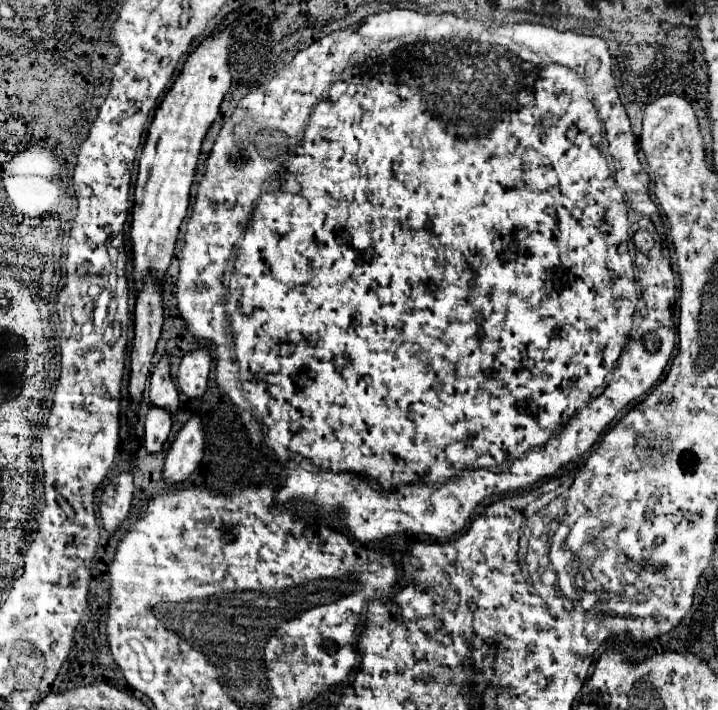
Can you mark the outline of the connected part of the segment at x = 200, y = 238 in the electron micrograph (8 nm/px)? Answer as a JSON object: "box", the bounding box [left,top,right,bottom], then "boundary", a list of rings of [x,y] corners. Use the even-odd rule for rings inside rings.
{"box":[176,9,676,543],"boundary":[[[394,9],[394,11],[384,11],[384,13],[378,13],[378,15],[370,15],[370,17],[366,17],[366,19],[364,19],[364,21],[362,21],[362,23],[358,23],[358,25],[354,25],[354,27],[348,27],[348,29],[342,29],[342,31],[334,31],[334,33],[330,33],[330,35],[326,35],[326,37],[322,37],[322,39],[318,39],[318,41],[314,41],[314,43],[312,43],[312,45],[310,45],[310,47],[308,47],[308,49],[304,49],[304,51],[298,51],[298,55],[296,55],[296,57],[294,57],[294,59],[292,59],[292,61],[290,61],[290,63],[288,63],[288,65],[286,65],[286,67],[284,67],[284,69],[282,69],[282,71],[280,71],[280,73],[278,73],[278,75],[276,75],[276,77],[274,77],[274,79],[272,79],[272,81],[270,81],[270,83],[266,83],[266,85],[262,85],[262,87],[258,87],[258,89],[256,89],[256,91],[252,91],[252,93],[248,93],[248,95],[246,95],[246,97],[244,97],[244,99],[242,99],[242,101],[240,101],[240,103],[238,103],[238,107],[236,107],[236,111],[234,111],[234,117],[232,117],[232,119],[230,119],[230,125],[232,125],[232,131],[228,131],[228,119],[226,119],[226,121],[224,121],[224,127],[222,127],[222,131],[220,131],[220,133],[218,133],[218,137],[216,137],[216,143],[214,143],[214,147],[212,147],[212,151],[210,151],[210,157],[208,157],[208,163],[206,163],[206,171],[204,171],[204,177],[202,177],[202,181],[200,181],[200,183],[198,183],[198,195],[196,195],[196,201],[194,201],[194,207],[192,207],[192,215],[190,215],[190,219],[188,219],[188,225],[186,225],[186,235],[184,235],[184,249],[182,249],[182,259],[180,259],[180,275],[178,275],[178,293],[176,293],[176,297],[178,297],[178,309],[180,309],[180,315],[182,315],[182,317],[184,317],[184,319],[186,319],[186,323],[188,323],[188,331],[190,331],[190,333],[192,333],[192,335],[194,335],[194,337],[196,337],[196,339],[206,339],[206,341],[212,341],[212,343],[216,343],[216,381],[218,381],[218,385],[220,385],[220,389],[222,389],[222,391],[224,391],[224,393],[226,393],[226,395],[228,395],[228,397],[230,397],[230,399],[232,399],[232,403],[234,403],[234,405],[238,405],[238,407],[240,407],[240,409],[244,409],[244,411],[248,411],[248,409],[252,409],[252,405],[254,405],[254,407],[256,407],[256,409],[258,409],[258,411],[260,411],[260,415],[262,415],[262,421],[264,421],[264,425],[266,425],[266,427],[268,427],[268,445],[270,445],[270,447],[278,447],[278,445],[282,445],[282,447],[286,447],[286,449],[290,449],[290,451],[292,451],[292,453],[300,453],[300,455],[302,455],[302,457],[306,457],[306,459],[310,459],[310,461],[312,461],[312,463],[314,463],[314,465],[316,465],[316,467],[320,467],[320,469],[330,469],[330,471],[323,471],[323,470],[320,470],[320,472],[319,472],[319,471],[314,471],[314,472],[309,472],[309,473],[286,473],[286,481],[284,481],[284,485],[282,485],[282,487],[280,487],[280,491],[278,491],[278,495],[276,495],[276,499],[278,499],[278,501],[280,501],[280,503],[288,503],[288,501],[292,501],[292,504],[296,504],[296,505],[297,505],[297,506],[298,506],[298,504],[300,504],[300,505],[303,505],[303,504],[313,504],[313,505],[315,505],[315,506],[316,506],[316,507],[317,507],[317,511],[319,511],[319,512],[322,512],[322,513],[325,513],[325,511],[327,511],[327,512],[329,512],[329,513],[331,513],[331,514],[332,514],[332,515],[334,515],[334,517],[335,517],[335,519],[336,519],[336,522],[337,522],[337,523],[338,523],[338,524],[339,524],[339,525],[341,525],[341,526],[342,526],[342,527],[343,527],[343,528],[344,528],[344,526],[345,526],[345,529],[346,529],[346,530],[347,530],[347,531],[348,531],[348,532],[349,532],[349,533],[350,533],[350,534],[351,534],[351,535],[354,535],[354,537],[356,537],[356,539],[358,539],[358,541],[362,541],[362,543],[366,543],[366,541],[380,541],[380,539],[384,539],[384,537],[388,537],[388,535],[398,535],[398,533],[410,533],[410,535],[420,535],[420,533],[426,533],[426,535],[432,535],[432,537],[440,537],[440,539],[444,539],[444,537],[446,537],[446,539],[448,539],[448,537],[454,537],[454,535],[456,535],[456,533],[460,533],[460,531],[462,531],[462,529],[464,529],[464,527],[466,527],[466,523],[468,523],[468,521],[470,521],[470,517],[472,517],[472,515],[474,515],[474,513],[476,513],[476,509],[478,509],[478,507],[480,507],[480,505],[482,505],[482,503],[486,503],[486,501],[484,501],[484,499],[490,499],[490,497],[504,497],[504,495],[510,495],[510,493],[518,493],[518,491],[526,491],[526,489],[528,489],[528,487],[532,487],[532,485],[536,485],[536,483],[538,483],[538,481],[542,481],[542,479],[546,479],[546,477],[552,477],[552,475],[554,475],[554,473],[556,473],[556,471],[558,471],[558,469],[560,469],[560,467],[564,467],[564,465],[566,465],[566,463],[570,463],[570,461],[574,461],[574,459],[580,459],[580,457],[584,457],[584,455],[586,455],[586,453],[588,453],[588,451],[590,451],[590,449],[592,449],[592,447],[594,447],[594,443],[596,443],[596,441],[598,441],[598,437],[600,437],[600,433],[602,433],[602,431],[604,431],[604,427],[606,427],[606,425],[610,425],[610,423],[612,423],[612,421],[614,421],[614,417],[616,417],[616,415],[618,415],[618,413],[620,413],[620,411],[622,411],[622,409],[624,409],[624,407],[626,407],[626,405],[628,405],[628,403],[632,403],[632,401],[634,401],[634,399],[638,399],[638,397],[642,397],[642,395],[644,395],[644,393],[646,393],[646,391],[648,391],[648,389],[650,389],[650,387],[652,387],[652,385],[654,385],[654,383],[656,383],[656,381],[658,381],[658,379],[660,379],[660,375],[662,375],[662,373],[664,373],[664,367],[666,367],[666,365],[668,365],[668,361],[670,361],[670,357],[672,357],[672,351],[674,351],[674,345],[676,345],[676,319],[674,319],[674,303],[676,303],[676,281],[674,281],[674,273],[672,273],[672,267],[670,267],[670,255],[668,255],[668,251],[664,251],[664,249],[666,249],[666,247],[652,247],[652,251],[650,251],[650,253],[644,253],[644,255],[642,255],[642,257],[640,257],[640,261],[638,261],[638,263],[634,263],[634,266],[633,266],[633,271],[632,271],[632,256],[633,256],[633,262],[635,262],[635,258],[636,258],[636,254],[637,254],[637,250],[636,250],[636,247],[635,247],[635,245],[634,245],[634,243],[633,243],[633,236],[634,236],[634,234],[635,234],[635,233],[636,233],[636,232],[637,232],[637,231],[632,231],[632,223],[630,223],[630,205],[628,205],[628,199],[626,199],[626,195],[622,195],[622,189],[648,189],[648,181],[650,181],[650,179],[648,179],[648,173],[646,173],[646,171],[644,171],[644,167],[642,167],[642,165],[640,165],[640,161],[638,161],[638,157],[636,157],[636,137],[634,137],[634,135],[632,135],[632,131],[630,131],[630,119],[628,119],[628,115],[626,115],[626,109],[624,109],[624,105],[622,105],[622,101],[620,101],[620,97],[618,97],[618,91],[616,91],[616,85],[614,85],[614,77],[612,77],[612,73],[610,73],[610,69],[608,69],[608,63],[606,63],[606,65],[604,65],[604,59],[606,59],[606,61],[608,61],[608,59],[610,59],[610,53],[608,53],[608,47],[606,47],[606,43],[604,43],[604,41],[602,41],[602,39],[600,39],[600,37],[592,37],[592,35],[582,35],[582,33],[574,33],[574,31],[558,31],[558,29],[552,29],[552,27],[544,27],[544,25],[540,25],[540,24],[535,24],[535,23],[515,23],[515,24],[508,24],[508,25],[506,25],[506,26],[503,26],[503,27],[488,27],[488,25],[482,25],[482,23],[478,23],[478,21],[466,21],[466,19],[460,19],[460,17],[454,17],[454,15],[450,15],[450,13],[444,13],[444,14],[439,14],[439,15],[434,15],[434,14],[421,14],[421,13],[416,13],[416,11],[408,11],[408,9]],[[356,51],[360,51],[360,55],[356,55],[356,59],[352,59],[352,69],[350,69],[350,71],[344,71],[344,69],[346,69],[346,67],[348,67],[348,61],[350,61],[350,57],[352,57],[352,53],[356,53]],[[288,151],[290,151],[290,153],[294,153],[294,157],[292,157],[292,159],[290,159],[290,161],[288,161],[288,163],[286,163],[286,165],[284,165],[284,169],[282,169],[282,163],[280,163],[280,161],[284,161],[284,159],[288,159],[288,155],[290,155],[290,153],[288,153]],[[650,287],[660,287],[660,297],[656,297],[656,295],[646,295],[646,301],[644,301],[644,300],[643,300],[643,298],[642,298],[642,292],[643,292],[643,289],[645,289],[645,290],[648,290],[648,289],[650,289]],[[634,325],[636,325],[636,333],[634,333],[634,335],[632,335],[632,337],[630,337],[630,341],[628,341],[628,335],[630,335],[630,327],[634,327]],[[232,345],[234,345],[234,351],[236,351],[236,357],[238,357],[238,363],[240,363],[240,377],[238,377],[238,363],[236,363],[236,357],[234,357],[234,353],[232,353]],[[610,371],[612,371],[612,379],[610,379],[610,383],[608,383],[608,385],[606,385],[606,389],[604,389],[604,391],[602,391],[602,395],[598,395],[598,397],[596,397],[596,399],[594,399],[594,401],[592,401],[592,403],[590,403],[590,405],[588,405],[588,407],[586,407],[586,403],[588,403],[588,401],[590,401],[590,399],[592,399],[592,395],[594,395],[594,391],[596,391],[596,389],[598,389],[598,387],[602,387],[602,385],[604,385],[604,379],[606,379],[606,375],[608,375],[608,373],[610,373]],[[560,425],[564,425],[564,427],[562,427],[562,429],[560,429],[560,433],[558,433],[558,435],[556,435],[556,437],[554,437],[554,439],[550,439],[550,437],[552,437],[552,433],[554,433],[554,431],[556,431],[556,429],[558,429],[558,427],[560,427]],[[510,461],[514,461],[514,463],[512,463],[512,467],[510,467],[510,469],[508,469],[508,471],[504,471],[504,473],[494,473],[494,471],[490,471],[490,469],[476,469],[476,467],[500,467],[500,465],[506,465],[506,463],[510,463]],[[364,475],[368,475],[368,477],[372,477],[372,479],[374,479],[374,481],[378,481],[378,485],[380,485],[380,487],[384,487],[384,489],[386,489],[386,491],[382,491],[382,489],[380,489],[380,487],[378,487],[378,485],[376,485],[376,487],[374,487],[374,485],[372,485],[372,481],[370,481],[370,479],[366,479],[366,477],[364,477]]]}

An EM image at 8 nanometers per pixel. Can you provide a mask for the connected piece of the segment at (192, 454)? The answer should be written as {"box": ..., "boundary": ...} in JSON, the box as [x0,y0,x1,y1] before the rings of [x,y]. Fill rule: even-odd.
{"box":[164,413,204,483],"boundary":[[[192,413],[166,453],[164,477],[174,483],[186,481],[198,467],[202,455],[204,455],[202,419],[200,413]]]}

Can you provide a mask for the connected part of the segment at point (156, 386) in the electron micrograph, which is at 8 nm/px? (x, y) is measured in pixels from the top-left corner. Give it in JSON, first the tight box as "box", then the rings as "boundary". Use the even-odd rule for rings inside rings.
{"box":[150,353,180,413],"boundary":[[[164,353],[150,375],[150,403],[174,413],[180,405],[176,385],[170,377],[170,355]]]}

